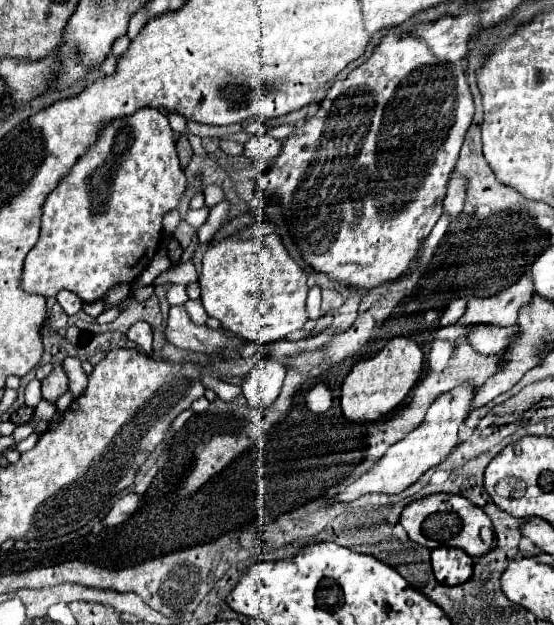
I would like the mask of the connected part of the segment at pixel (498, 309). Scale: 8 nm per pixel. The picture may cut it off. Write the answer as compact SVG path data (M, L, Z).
M525 272L515 284L511 284L507 290L495 294L495 296L487 296L487 298L469 298L467 300L467 312L451 326L445 326L437 332L437 340L445 340L449 342L453 348L465 340L465 336L477 326L477 324L493 324L493 326L511 326L517 322L517 314L521 310L523 304L527 304L531 300L531 294L533 294L533 282L531 282L531 276L529 272Z

